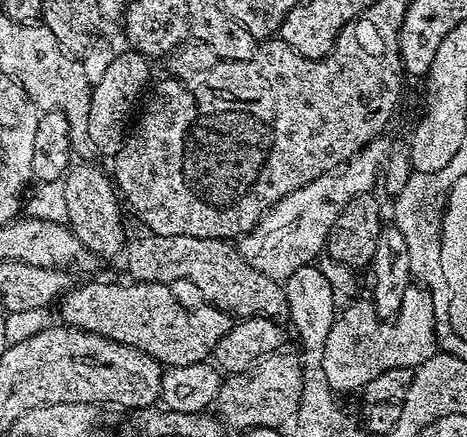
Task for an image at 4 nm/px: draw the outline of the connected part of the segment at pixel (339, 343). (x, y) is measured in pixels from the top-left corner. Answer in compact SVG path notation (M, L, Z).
M409 287L402 296L400 310L391 319L379 316L371 300L353 300L337 312L333 326L326 338L322 355L323 370L326 371L326 386L346 393L350 389L363 390L370 379L391 369L415 370L438 352L436 320L431 292L424 287Z

